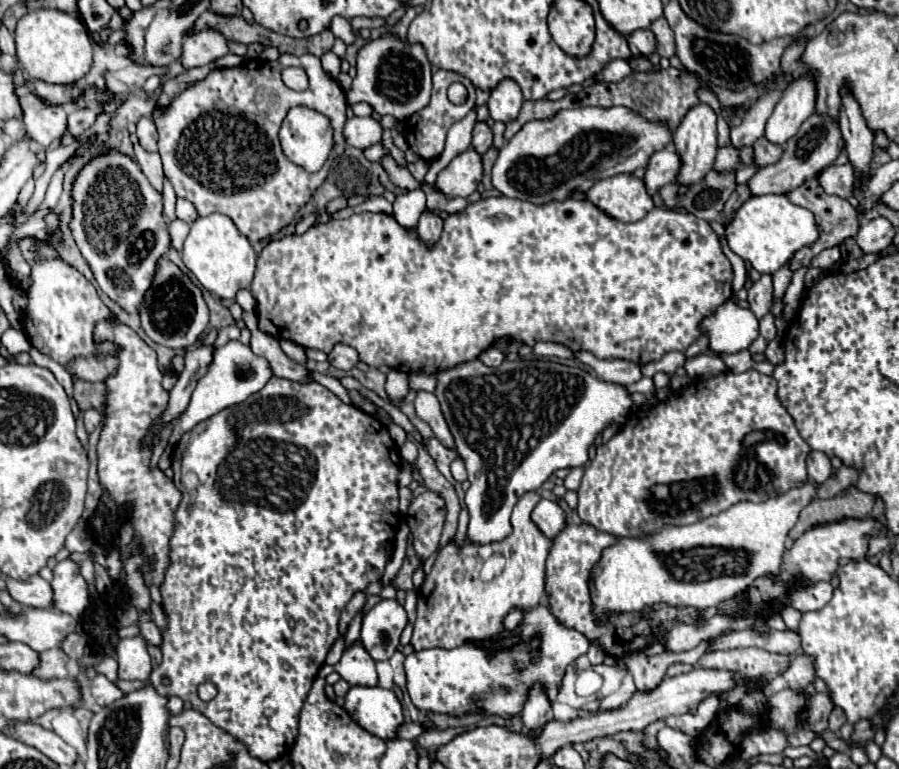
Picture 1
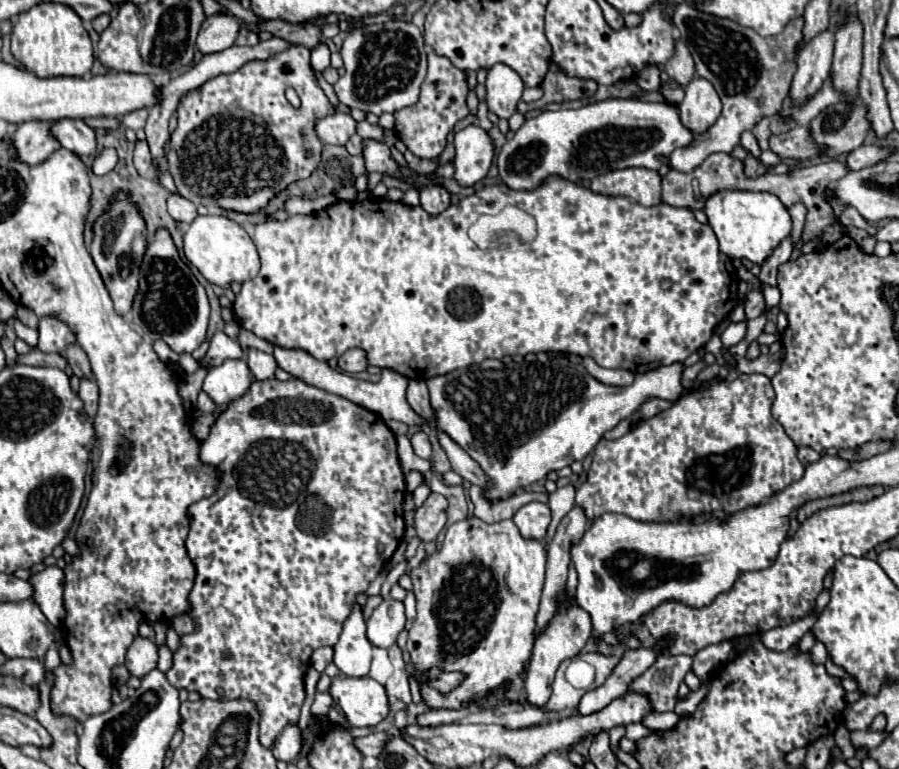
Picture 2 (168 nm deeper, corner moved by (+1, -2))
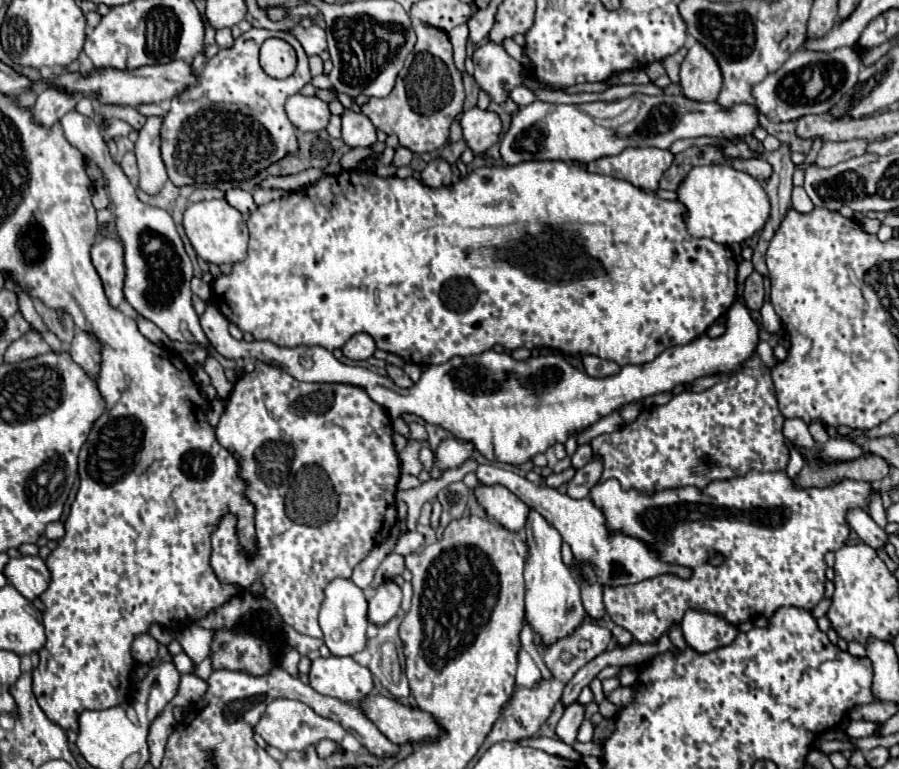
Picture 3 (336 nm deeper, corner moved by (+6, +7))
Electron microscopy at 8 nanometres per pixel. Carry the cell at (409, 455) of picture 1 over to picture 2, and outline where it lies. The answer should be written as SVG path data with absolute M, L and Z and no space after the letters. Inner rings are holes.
M425 432L413 434L411 444L413 444L413 450L415 450L417 456L421 456L421 458L431 458L431 442L429 442L429 438L427 438Z

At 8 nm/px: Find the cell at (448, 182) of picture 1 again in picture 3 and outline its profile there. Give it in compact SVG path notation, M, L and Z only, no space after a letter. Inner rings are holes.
M478 107L466 111L460 117L460 125L462 125L466 147L472 149L474 155L484 155L488 147L492 147L500 139L500 131L502 131L500 117L496 113L482 111Z

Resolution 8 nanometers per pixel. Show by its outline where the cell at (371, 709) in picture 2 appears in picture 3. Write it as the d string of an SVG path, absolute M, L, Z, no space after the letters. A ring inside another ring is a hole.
M318 657L312 661L310 667L310 685L314 691L318 691L320 695L328 695L328 697L336 697L340 701L348 701L348 703L360 703L364 701L368 695L372 695L374 691L374 683L372 683L372 671L368 667L358 665L352 657Z

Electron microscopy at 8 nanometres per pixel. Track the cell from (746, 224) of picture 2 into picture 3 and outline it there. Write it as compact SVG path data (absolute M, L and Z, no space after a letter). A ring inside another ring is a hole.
M704 165L692 169L678 189L678 201L688 209L686 225L694 237L708 237L720 245L744 243L760 233L770 219L770 199L760 181L730 165Z

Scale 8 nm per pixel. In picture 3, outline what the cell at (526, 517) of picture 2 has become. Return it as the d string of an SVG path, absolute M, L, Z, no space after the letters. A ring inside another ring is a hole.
M478 485L474 489L474 493L488 517L492 517L494 521L498 521L500 525L504 525L510 531L524 529L530 509L514 493L510 493L508 489L500 487L500 485L494 485L494 487Z

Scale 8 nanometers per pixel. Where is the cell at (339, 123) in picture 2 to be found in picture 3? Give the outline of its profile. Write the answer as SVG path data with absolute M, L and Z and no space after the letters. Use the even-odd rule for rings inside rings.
M292 95L286 101L286 113L300 131L322 131L330 121L328 103L320 101L318 97Z

